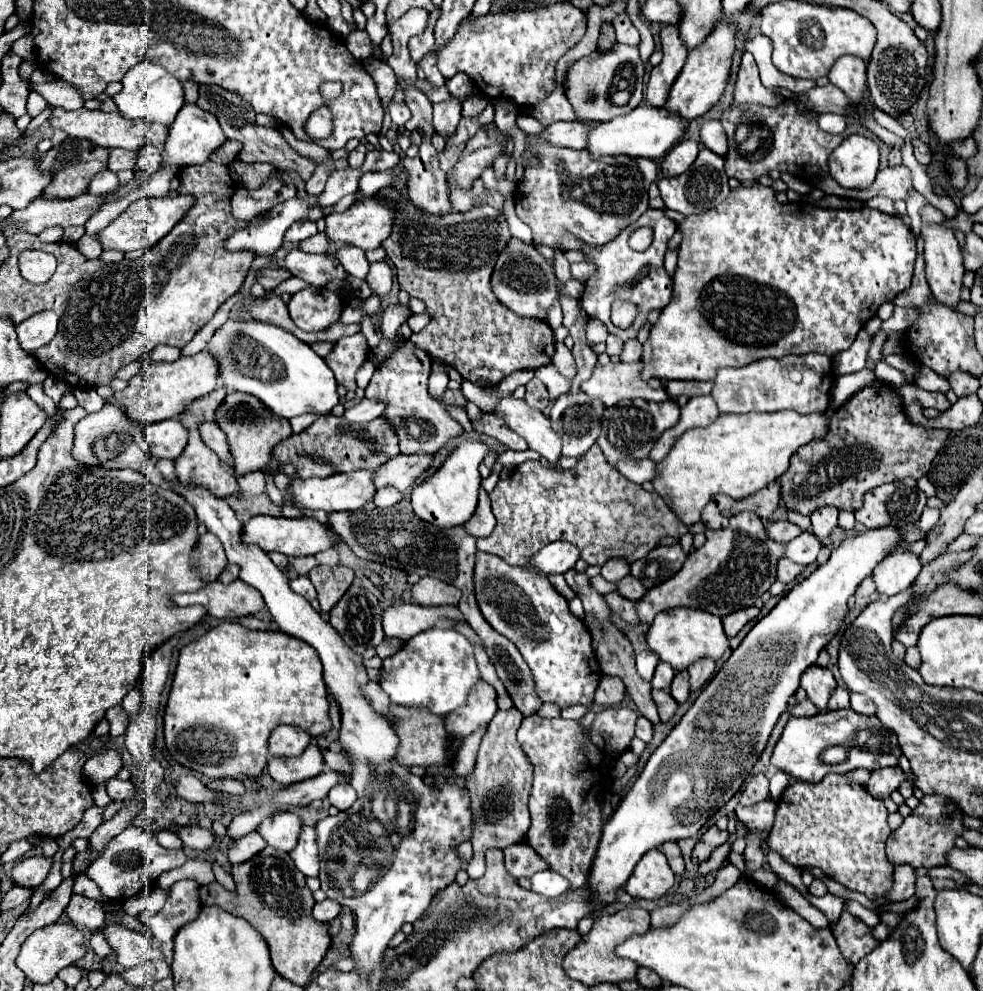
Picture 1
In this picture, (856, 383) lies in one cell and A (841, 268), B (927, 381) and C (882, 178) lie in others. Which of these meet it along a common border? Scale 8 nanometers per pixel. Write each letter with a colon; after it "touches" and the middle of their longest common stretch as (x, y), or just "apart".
A: apart
B: apart
C: apart

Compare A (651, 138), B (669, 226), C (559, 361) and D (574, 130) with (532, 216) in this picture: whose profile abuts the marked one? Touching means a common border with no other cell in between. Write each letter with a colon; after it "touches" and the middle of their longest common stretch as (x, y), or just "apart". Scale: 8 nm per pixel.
A: touches (617, 155)
B: touches (593, 245)
C: apart
D: touches (562, 146)

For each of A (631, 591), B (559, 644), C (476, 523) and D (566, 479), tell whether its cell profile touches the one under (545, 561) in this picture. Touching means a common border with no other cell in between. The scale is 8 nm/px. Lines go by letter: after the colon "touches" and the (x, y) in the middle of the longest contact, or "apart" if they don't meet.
A: apart
B: touches (536, 571)
C: apart
D: touches (555, 541)

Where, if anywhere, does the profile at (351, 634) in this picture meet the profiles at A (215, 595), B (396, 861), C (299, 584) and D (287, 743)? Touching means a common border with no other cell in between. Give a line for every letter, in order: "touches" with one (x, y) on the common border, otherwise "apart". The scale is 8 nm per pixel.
A: apart
B: touches (342, 636)
C: apart
D: apart

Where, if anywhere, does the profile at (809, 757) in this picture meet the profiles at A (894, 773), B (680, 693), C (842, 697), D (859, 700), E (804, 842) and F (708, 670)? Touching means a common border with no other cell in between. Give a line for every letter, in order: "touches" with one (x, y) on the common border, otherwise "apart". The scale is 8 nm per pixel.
A: touches (884, 767)
B: apart
C: touches (838, 709)
D: touches (861, 713)
E: touches (822, 778)
F: apart

